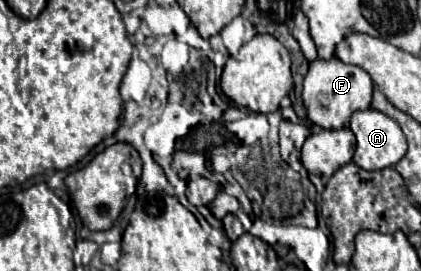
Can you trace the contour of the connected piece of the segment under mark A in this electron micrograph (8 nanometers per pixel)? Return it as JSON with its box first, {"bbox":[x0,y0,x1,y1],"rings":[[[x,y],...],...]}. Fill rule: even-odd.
{"bbox":[351,108,405,170],"rings":[[[367,108],[367,110],[359,110],[351,116],[351,130],[357,136],[357,146],[355,146],[355,154],[353,154],[353,162],[363,168],[363,170],[383,170],[387,166],[395,166],[403,156],[405,156],[405,134],[401,130],[401,126],[397,126],[395,120],[391,120],[389,116],[381,114],[379,110]]]}

